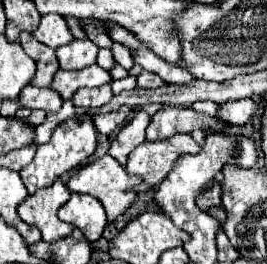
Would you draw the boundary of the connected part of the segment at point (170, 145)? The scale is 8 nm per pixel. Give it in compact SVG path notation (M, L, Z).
M177 135L169 141L145 141L131 151L127 159L127 173L141 175L147 187L157 187L173 169L181 153L199 153L201 147L193 141L191 135Z

